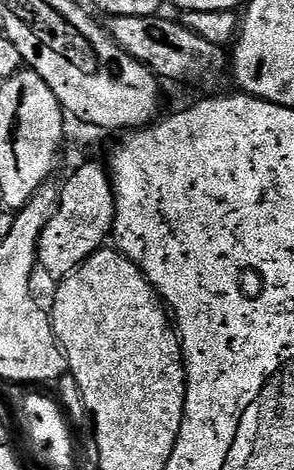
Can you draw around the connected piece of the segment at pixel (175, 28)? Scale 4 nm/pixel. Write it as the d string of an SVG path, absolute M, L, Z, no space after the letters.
M165 16L151 18L109 17L106 29L114 41L134 60L149 66L161 80L177 78L180 82L212 82L226 70L226 54L223 49L198 36L184 26L183 21L171 22Z

